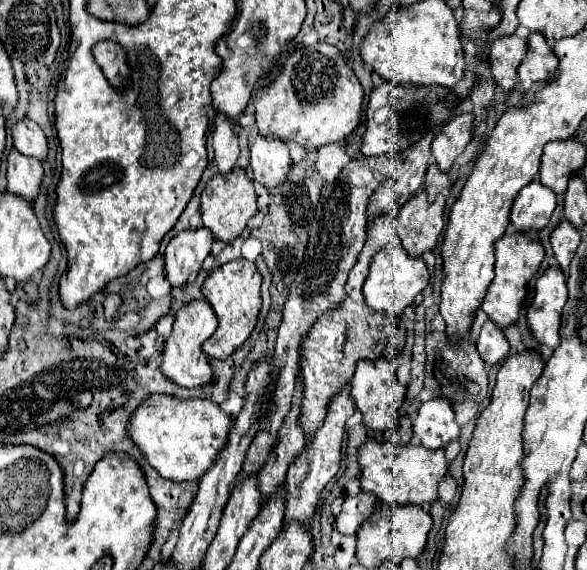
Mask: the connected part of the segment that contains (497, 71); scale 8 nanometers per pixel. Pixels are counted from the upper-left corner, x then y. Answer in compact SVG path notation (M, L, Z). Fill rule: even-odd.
M516 34L512 36L502 36L490 44L488 52L488 62L490 62L490 74L502 90L510 92L518 84L518 66L524 58L524 38L518 38Z

